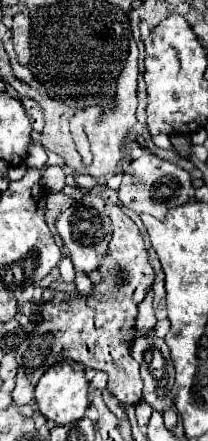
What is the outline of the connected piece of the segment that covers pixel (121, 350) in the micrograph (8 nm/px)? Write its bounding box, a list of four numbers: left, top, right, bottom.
[16,207,154,405]

